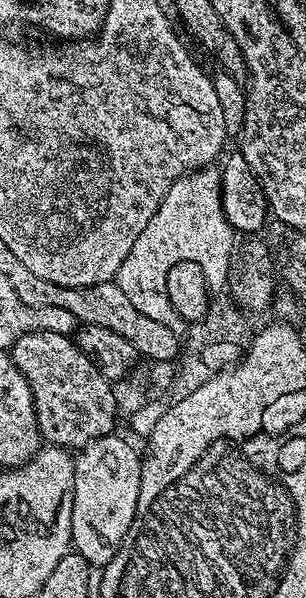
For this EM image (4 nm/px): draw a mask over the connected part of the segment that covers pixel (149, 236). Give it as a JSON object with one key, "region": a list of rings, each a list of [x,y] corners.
{"region":[[[215,165],[200,167],[198,171],[189,171],[165,193],[157,213],[141,229],[141,237],[133,241],[129,257],[121,261],[121,269],[115,274],[121,293],[133,301],[136,309],[141,309],[145,317],[161,321],[169,329],[182,332],[185,321],[173,309],[167,296],[167,274],[177,261],[193,261],[201,265],[205,281],[212,292],[228,286],[232,272],[232,260],[237,251],[236,230],[231,227],[223,212],[223,189],[220,168]]]}

